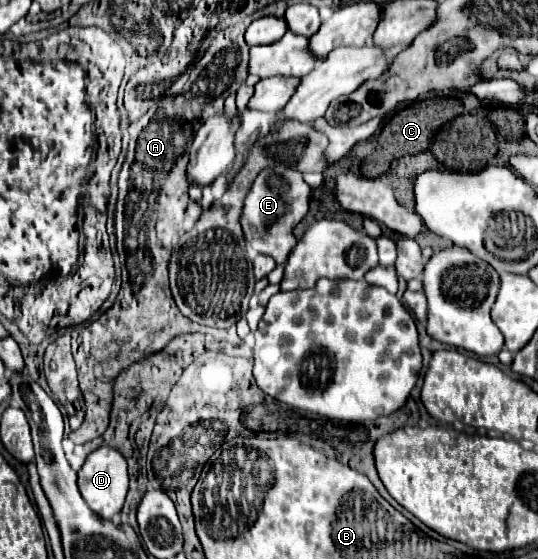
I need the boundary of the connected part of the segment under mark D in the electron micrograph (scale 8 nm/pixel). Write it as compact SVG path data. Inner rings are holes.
M100 446L98 450L94 450L84 466L78 472L78 490L82 494L82 498L86 500L86 504L104 520L112 520L124 506L126 500L126 492L128 492L128 472L126 472L126 458L110 448L110 446Z

